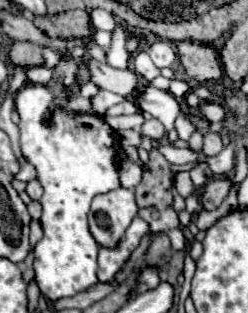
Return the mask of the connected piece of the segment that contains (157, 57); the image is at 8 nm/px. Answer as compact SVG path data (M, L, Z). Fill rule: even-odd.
M156 41L148 47L148 55L152 59L152 63L160 69L164 67L170 67L176 59L176 53L174 53L174 47L170 41Z

